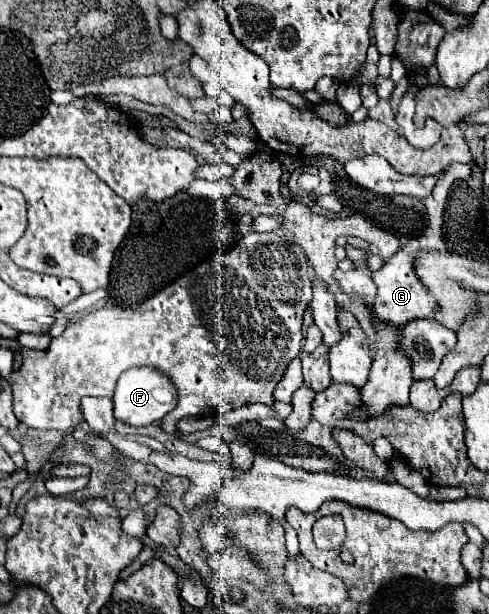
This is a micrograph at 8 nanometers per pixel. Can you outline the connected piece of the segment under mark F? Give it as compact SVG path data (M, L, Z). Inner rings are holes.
M132 367L118 377L114 391L114 417L122 423L144 427L160 421L166 413L170 413L178 403L176 387L170 385L166 373L152 367Z

